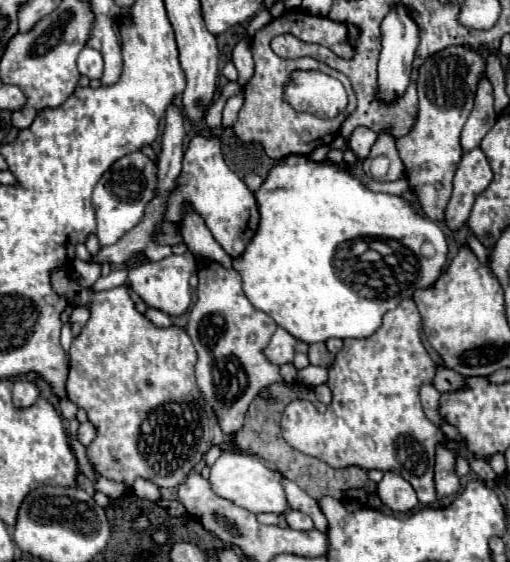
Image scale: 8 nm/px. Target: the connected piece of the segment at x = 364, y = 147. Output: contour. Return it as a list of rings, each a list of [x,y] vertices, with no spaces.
[[[361,126],[361,128],[357,128],[357,130],[353,132],[353,136],[349,138],[349,146],[351,146],[351,150],[357,154],[359,160],[365,160],[365,158],[369,156],[369,152],[371,152],[371,146],[375,144],[375,140],[377,140],[377,134],[375,134],[373,130]]]

